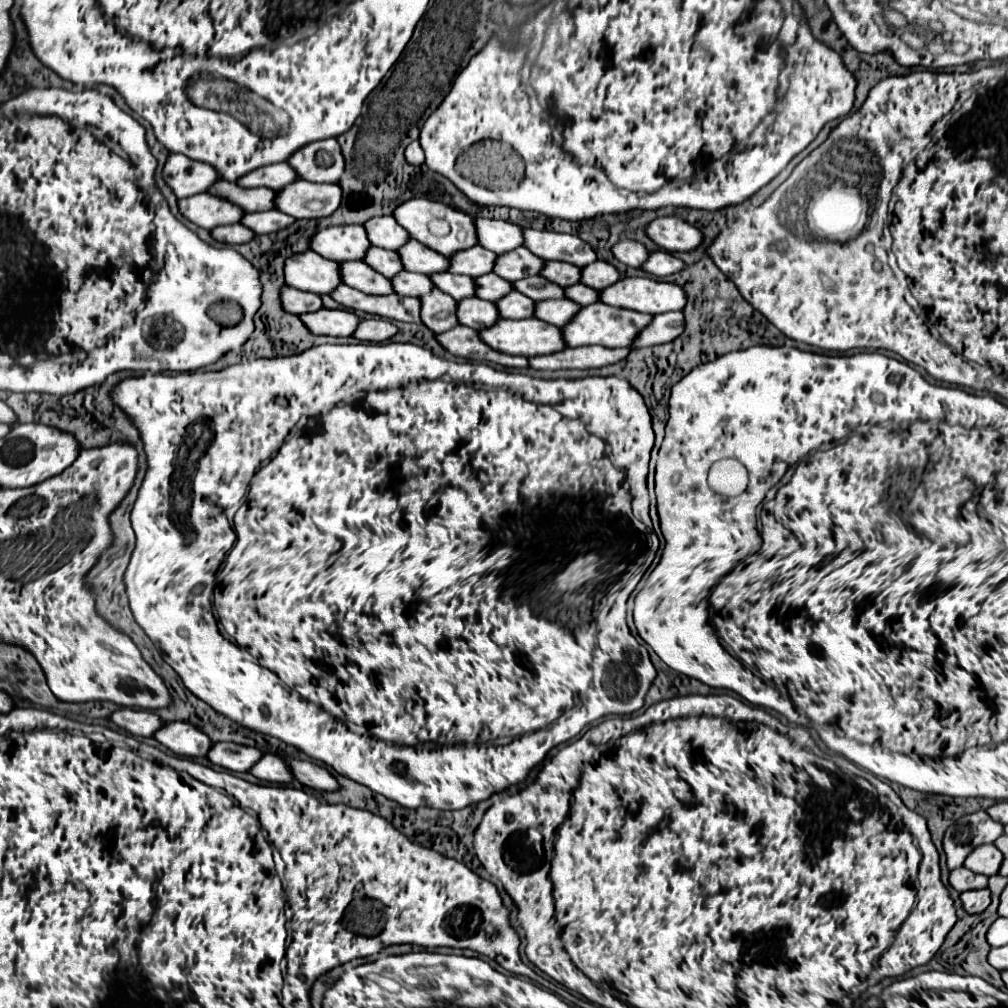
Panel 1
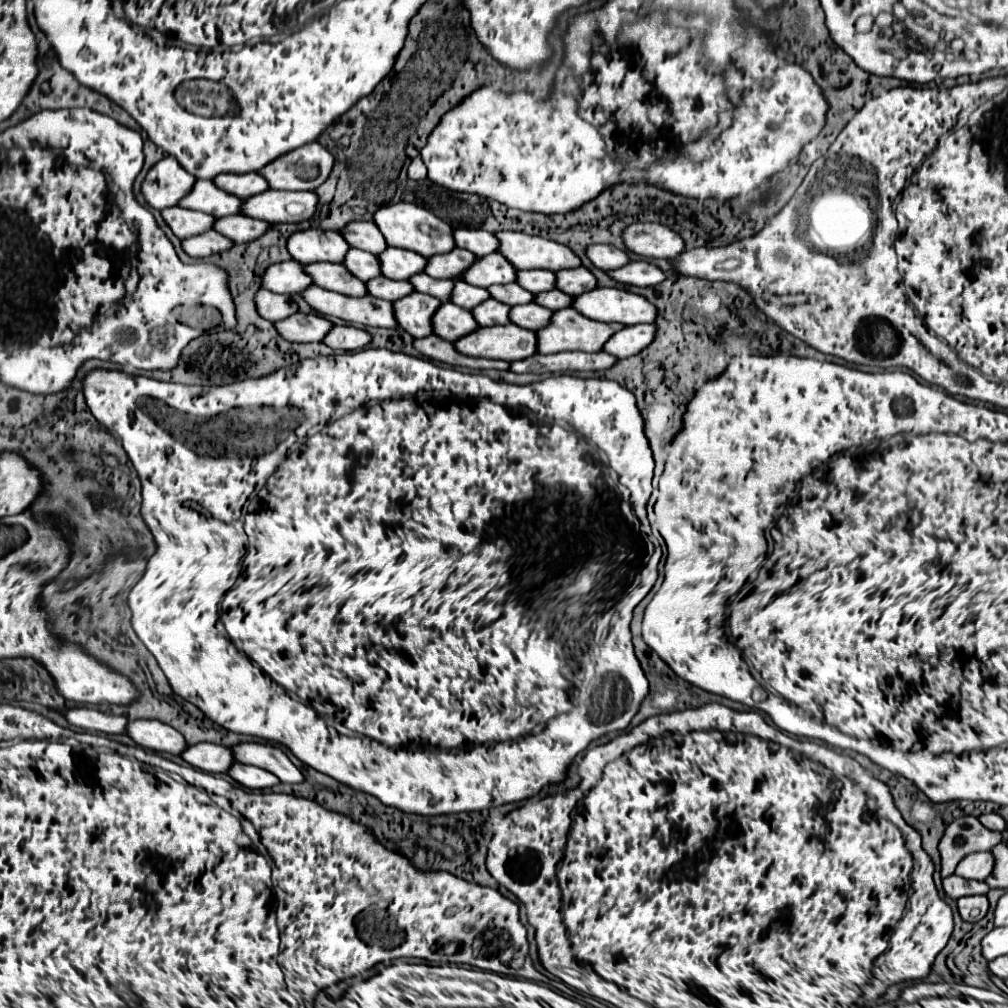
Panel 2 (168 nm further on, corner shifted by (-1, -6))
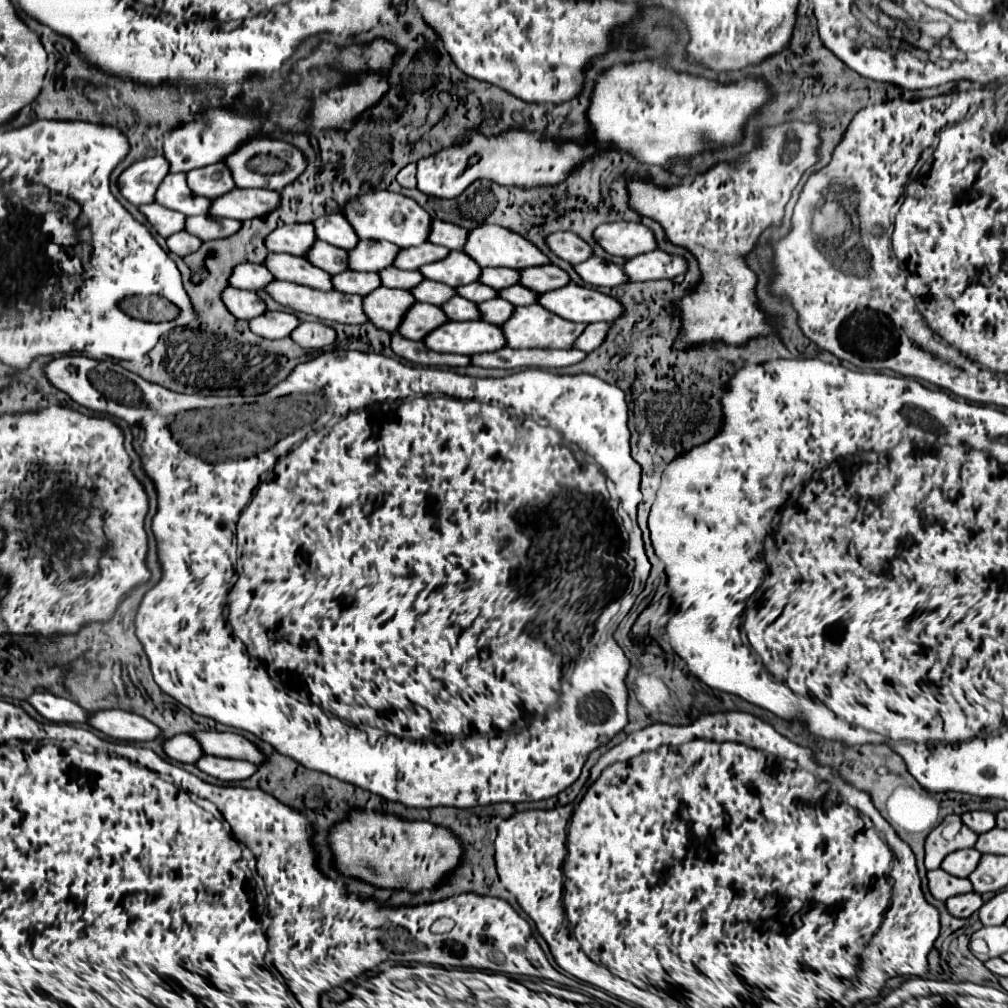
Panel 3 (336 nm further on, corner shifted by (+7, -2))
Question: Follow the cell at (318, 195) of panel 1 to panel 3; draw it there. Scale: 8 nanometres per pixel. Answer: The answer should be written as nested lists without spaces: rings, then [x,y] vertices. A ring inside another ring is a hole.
[[[230,190],[222,196],[218,196],[212,204],[208,214],[218,216],[218,218],[232,218],[232,220],[250,220],[258,218],[262,214],[268,214],[278,206],[278,192],[274,190]]]

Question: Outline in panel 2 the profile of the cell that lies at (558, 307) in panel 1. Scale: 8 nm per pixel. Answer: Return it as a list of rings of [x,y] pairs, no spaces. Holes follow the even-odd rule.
[[[524,304],[524,306],[514,306],[510,310],[510,320],[522,328],[528,328],[528,330],[542,330],[550,324],[550,318],[552,318],[552,310],[550,308],[544,308],[540,304]]]

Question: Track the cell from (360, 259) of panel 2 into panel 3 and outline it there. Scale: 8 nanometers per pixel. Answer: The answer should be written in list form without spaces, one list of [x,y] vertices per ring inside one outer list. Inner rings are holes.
[[[322,240],[314,242],[314,246],[306,252],[306,260],[332,276],[346,270],[346,250],[330,246],[328,242]]]

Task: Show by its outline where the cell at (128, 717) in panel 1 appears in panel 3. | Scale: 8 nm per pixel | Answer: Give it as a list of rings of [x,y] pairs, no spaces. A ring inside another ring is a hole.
[[[32,694],[28,698],[28,702],[34,706],[34,710],[50,720],[50,722],[64,722],[64,724],[72,724],[72,722],[86,722],[86,718],[90,716],[90,712],[82,710],[76,702],[52,696],[52,694]]]

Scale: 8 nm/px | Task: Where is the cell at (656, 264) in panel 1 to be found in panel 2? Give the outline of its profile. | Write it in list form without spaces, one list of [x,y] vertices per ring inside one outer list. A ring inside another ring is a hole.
[[[638,260],[638,262],[630,262],[630,266],[622,266],[618,270],[610,270],[608,272],[614,280],[628,284],[628,286],[656,286],[662,280],[666,280],[664,270],[660,270],[658,266],[646,262],[646,260]]]

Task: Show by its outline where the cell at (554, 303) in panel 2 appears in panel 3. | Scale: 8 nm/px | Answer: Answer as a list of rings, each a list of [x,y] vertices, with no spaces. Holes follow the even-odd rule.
[[[510,286],[504,290],[498,290],[498,298],[508,300],[512,306],[528,306],[528,304],[536,304],[538,294],[534,294],[532,290],[526,290],[524,286]]]

